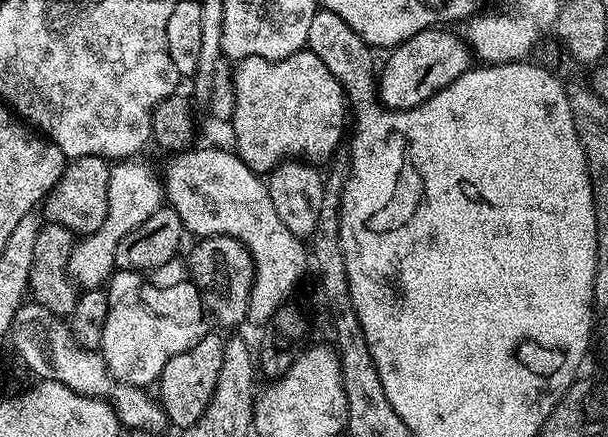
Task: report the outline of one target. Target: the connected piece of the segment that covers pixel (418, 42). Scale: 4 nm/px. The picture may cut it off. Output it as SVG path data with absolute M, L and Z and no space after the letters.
M445 27L425 28L420 34L408 38L404 43L389 53L386 65L381 65L380 75L376 80L378 99L388 108L415 108L420 106L432 94L444 90L460 74L467 72L472 66L470 45L461 35L446 32Z

